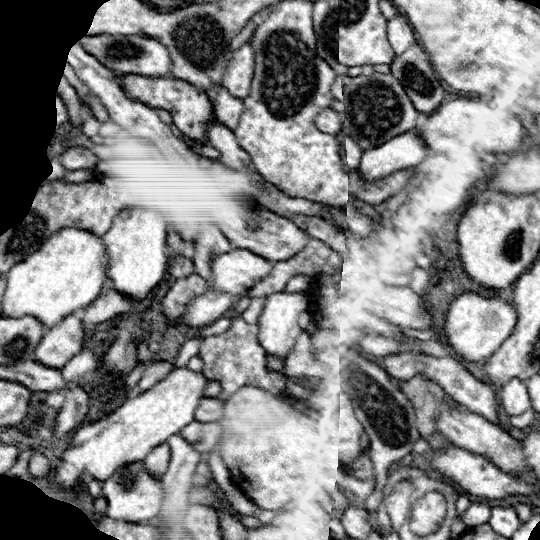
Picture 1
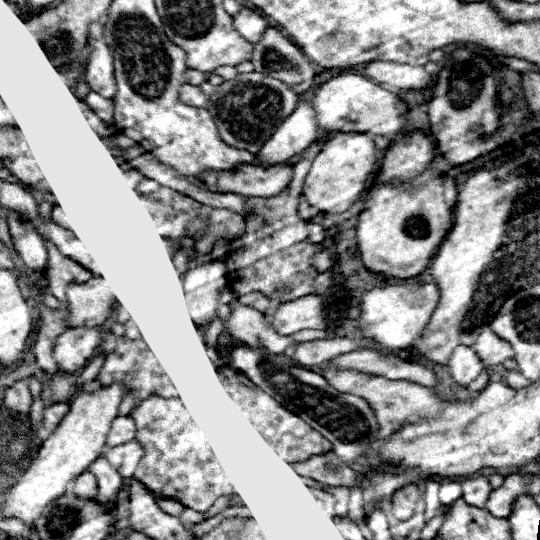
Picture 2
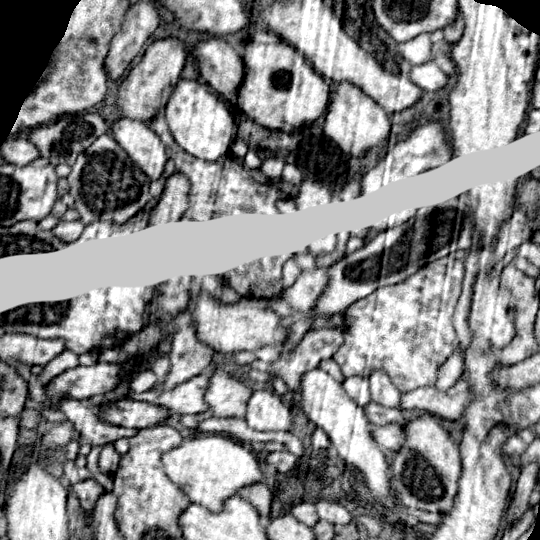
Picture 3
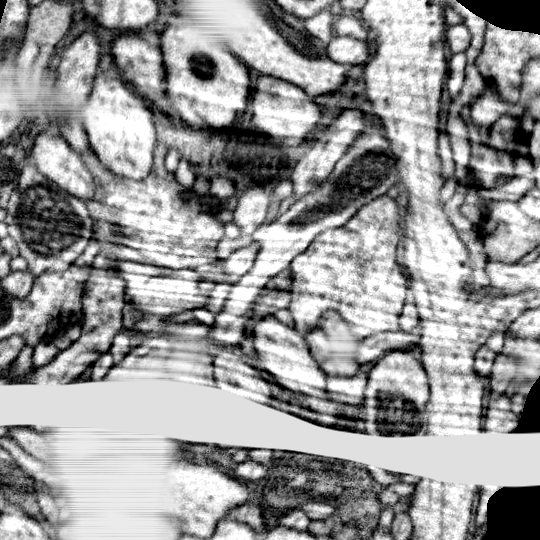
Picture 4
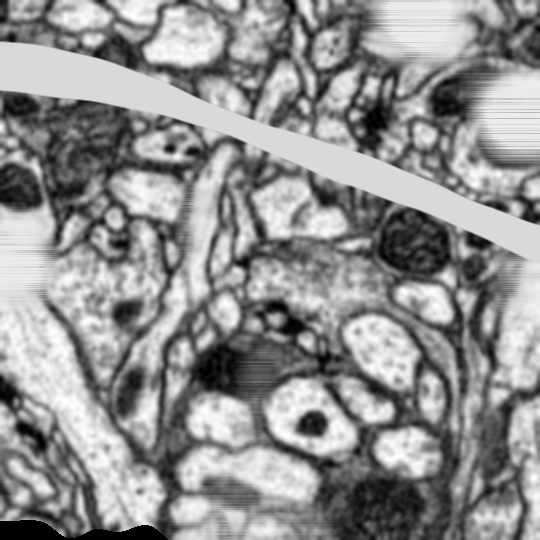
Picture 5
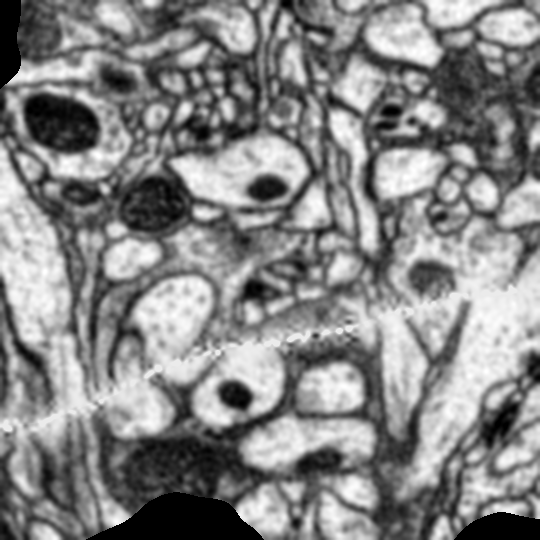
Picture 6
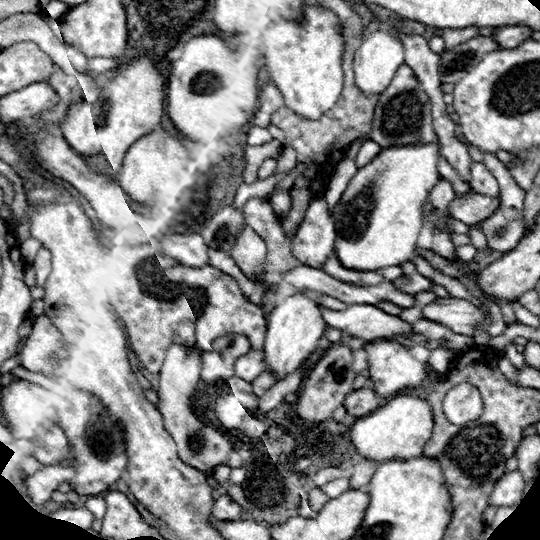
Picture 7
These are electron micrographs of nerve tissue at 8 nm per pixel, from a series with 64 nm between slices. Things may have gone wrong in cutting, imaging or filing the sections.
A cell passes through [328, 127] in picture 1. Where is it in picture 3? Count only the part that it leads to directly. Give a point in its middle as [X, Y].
[69, 231]

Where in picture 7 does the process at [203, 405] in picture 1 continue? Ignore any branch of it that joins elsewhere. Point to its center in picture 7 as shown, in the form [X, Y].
[248, 367]

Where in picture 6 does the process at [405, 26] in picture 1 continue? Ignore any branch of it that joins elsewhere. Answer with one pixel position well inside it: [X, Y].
[30, 168]

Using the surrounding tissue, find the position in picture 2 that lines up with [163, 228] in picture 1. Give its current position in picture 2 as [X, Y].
[20, 275]

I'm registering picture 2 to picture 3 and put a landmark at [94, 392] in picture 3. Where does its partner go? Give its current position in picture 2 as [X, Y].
[31, 182]

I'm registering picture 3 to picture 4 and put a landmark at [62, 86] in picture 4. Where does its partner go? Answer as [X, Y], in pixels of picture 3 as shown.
[147, 76]

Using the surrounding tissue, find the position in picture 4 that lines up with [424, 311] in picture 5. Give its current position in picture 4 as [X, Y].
[60, 150]

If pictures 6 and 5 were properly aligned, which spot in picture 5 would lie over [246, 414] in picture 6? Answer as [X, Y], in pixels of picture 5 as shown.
[293, 443]

